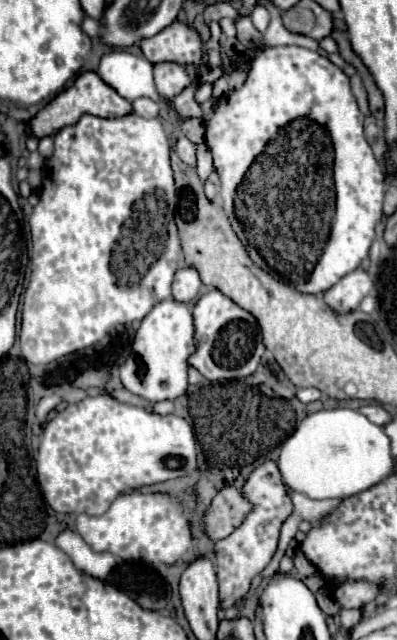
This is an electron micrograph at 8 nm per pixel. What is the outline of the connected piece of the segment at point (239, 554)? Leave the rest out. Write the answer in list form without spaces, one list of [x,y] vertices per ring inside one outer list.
[[[264,461],[248,475],[246,483],[242,485],[242,495],[250,501],[252,511],[244,517],[238,529],[234,529],[226,539],[214,543],[216,573],[220,585],[220,609],[230,609],[232,605],[236,605],[248,593],[252,579],[266,569],[276,553],[280,527],[292,513],[292,501],[286,493],[274,461]]]

